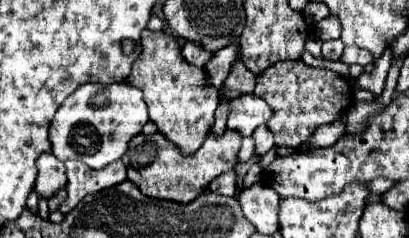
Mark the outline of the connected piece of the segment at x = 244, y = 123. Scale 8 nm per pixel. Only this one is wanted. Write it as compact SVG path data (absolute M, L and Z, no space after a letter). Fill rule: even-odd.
M245 93L231 101L227 127L237 129L245 137L245 135L251 135L259 125L265 125L271 117L273 117L273 111L263 99L259 99L257 95Z

